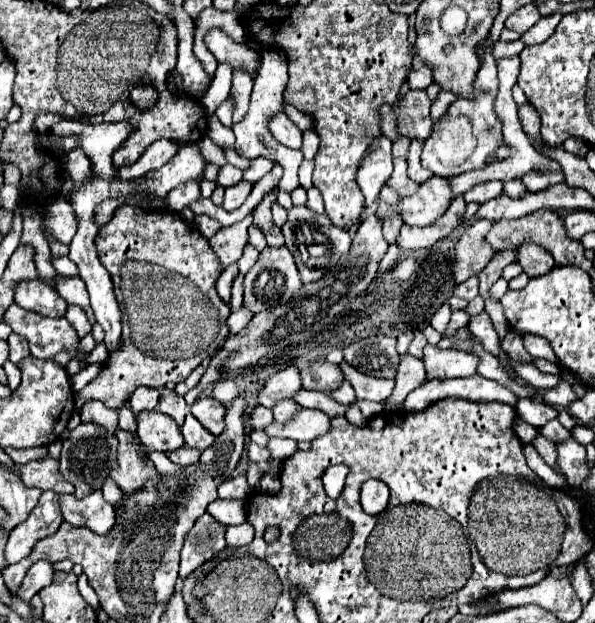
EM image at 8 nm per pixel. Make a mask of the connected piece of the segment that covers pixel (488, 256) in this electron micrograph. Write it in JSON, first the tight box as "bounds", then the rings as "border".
{"bounds":[454,218,494,282],"border":[[[478,218],[472,226],[466,228],[466,232],[460,236],[456,244],[456,264],[454,264],[454,278],[456,282],[464,282],[470,276],[476,276],[492,258],[494,250],[484,242],[484,234],[494,226],[492,220]]]}

